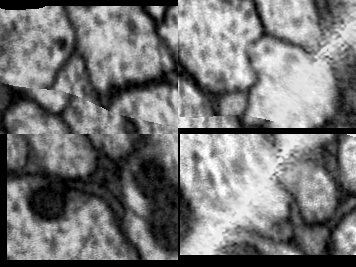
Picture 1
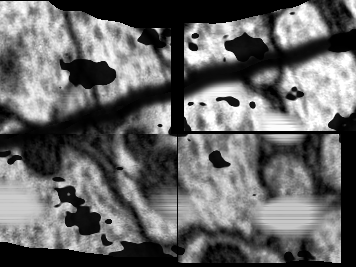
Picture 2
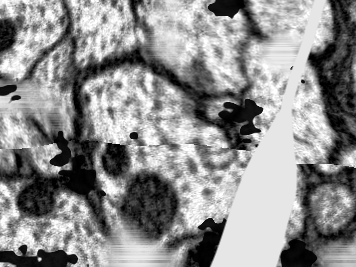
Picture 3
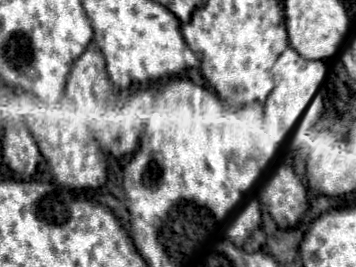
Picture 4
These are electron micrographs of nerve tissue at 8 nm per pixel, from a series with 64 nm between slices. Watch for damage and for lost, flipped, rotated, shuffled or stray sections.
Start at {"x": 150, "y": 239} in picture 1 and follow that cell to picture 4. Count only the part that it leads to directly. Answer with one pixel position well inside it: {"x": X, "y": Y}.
{"x": 205, "y": 193}

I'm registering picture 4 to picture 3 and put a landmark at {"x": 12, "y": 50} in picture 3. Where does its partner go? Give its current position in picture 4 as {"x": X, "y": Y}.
{"x": 36, "y": 62}

